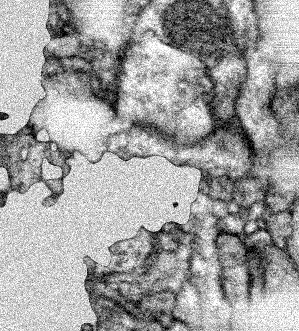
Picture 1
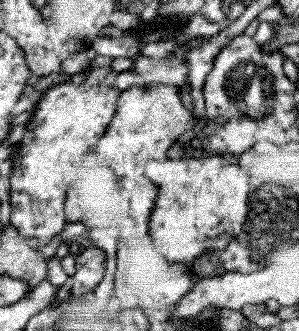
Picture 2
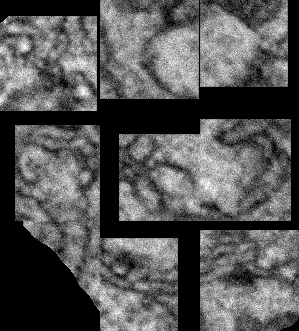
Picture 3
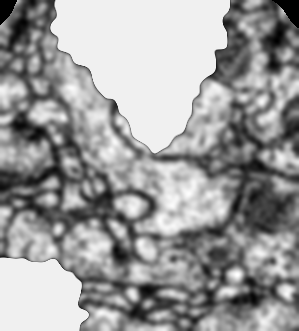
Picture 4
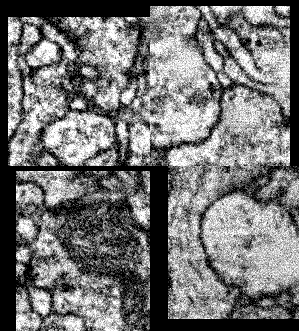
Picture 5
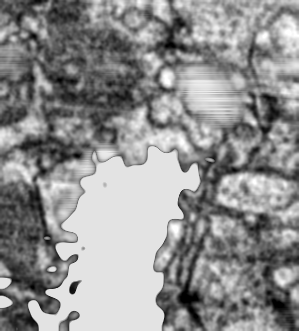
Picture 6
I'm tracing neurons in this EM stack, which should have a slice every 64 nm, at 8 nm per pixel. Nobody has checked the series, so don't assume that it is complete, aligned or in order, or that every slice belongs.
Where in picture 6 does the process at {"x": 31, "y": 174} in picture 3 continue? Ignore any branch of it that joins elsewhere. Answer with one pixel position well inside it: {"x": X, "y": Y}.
{"x": 285, "y": 277}

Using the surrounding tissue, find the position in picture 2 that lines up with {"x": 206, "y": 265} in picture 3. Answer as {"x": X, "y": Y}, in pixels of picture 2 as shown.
{"x": 62, "y": 85}

